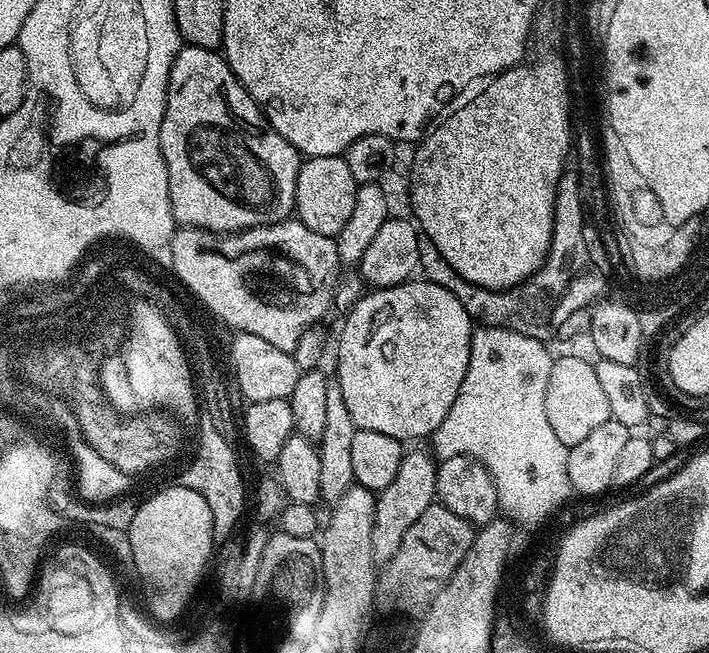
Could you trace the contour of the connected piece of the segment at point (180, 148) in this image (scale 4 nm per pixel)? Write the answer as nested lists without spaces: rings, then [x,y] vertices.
[[[181,47],[180,52],[174,58],[172,69],[168,75],[168,97],[166,98],[166,110],[160,127],[160,149],[162,158],[166,162],[166,174],[168,175],[168,189],[170,190],[170,206],[172,216],[177,225],[185,228],[199,228],[208,234],[240,234],[250,228],[263,228],[266,224],[278,224],[282,220],[289,219],[293,215],[296,199],[294,190],[298,182],[298,170],[302,163],[302,153],[282,134],[278,134],[273,128],[268,127],[268,120],[256,100],[238,82],[234,70],[230,70],[228,61],[219,51],[210,48]]]

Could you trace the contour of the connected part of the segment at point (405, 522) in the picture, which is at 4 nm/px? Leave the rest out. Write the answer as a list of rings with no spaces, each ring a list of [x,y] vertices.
[[[405,451],[394,482],[390,482],[390,486],[386,486],[376,496],[376,513],[372,531],[373,549],[396,549],[402,542],[406,530],[414,526],[414,522],[418,522],[418,518],[422,518],[425,510],[436,500],[437,461],[429,456],[424,452]]]

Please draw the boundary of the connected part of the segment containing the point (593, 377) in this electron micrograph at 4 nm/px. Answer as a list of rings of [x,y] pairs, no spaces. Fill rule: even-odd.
[[[557,355],[550,366],[550,378],[546,382],[546,418],[558,434],[558,442],[573,448],[590,430],[602,426],[602,422],[612,419],[610,402],[606,402],[606,393],[602,391],[600,372],[593,361]]]

